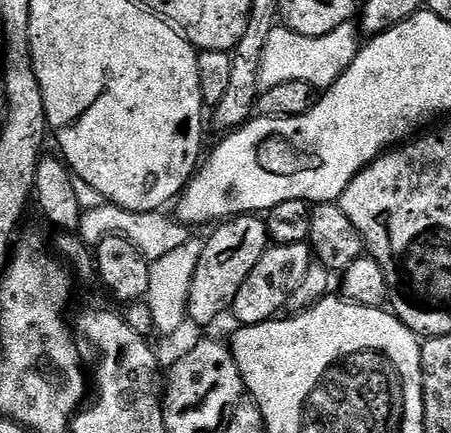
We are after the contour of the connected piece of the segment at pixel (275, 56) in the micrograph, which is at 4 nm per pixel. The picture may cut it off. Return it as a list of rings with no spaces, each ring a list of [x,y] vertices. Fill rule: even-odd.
[[[353,22],[324,33],[324,37],[304,37],[285,25],[275,26],[268,45],[264,45],[264,57],[260,57],[259,88],[284,85],[284,81],[304,81],[316,89],[331,87],[347,69],[360,50],[360,31]]]

